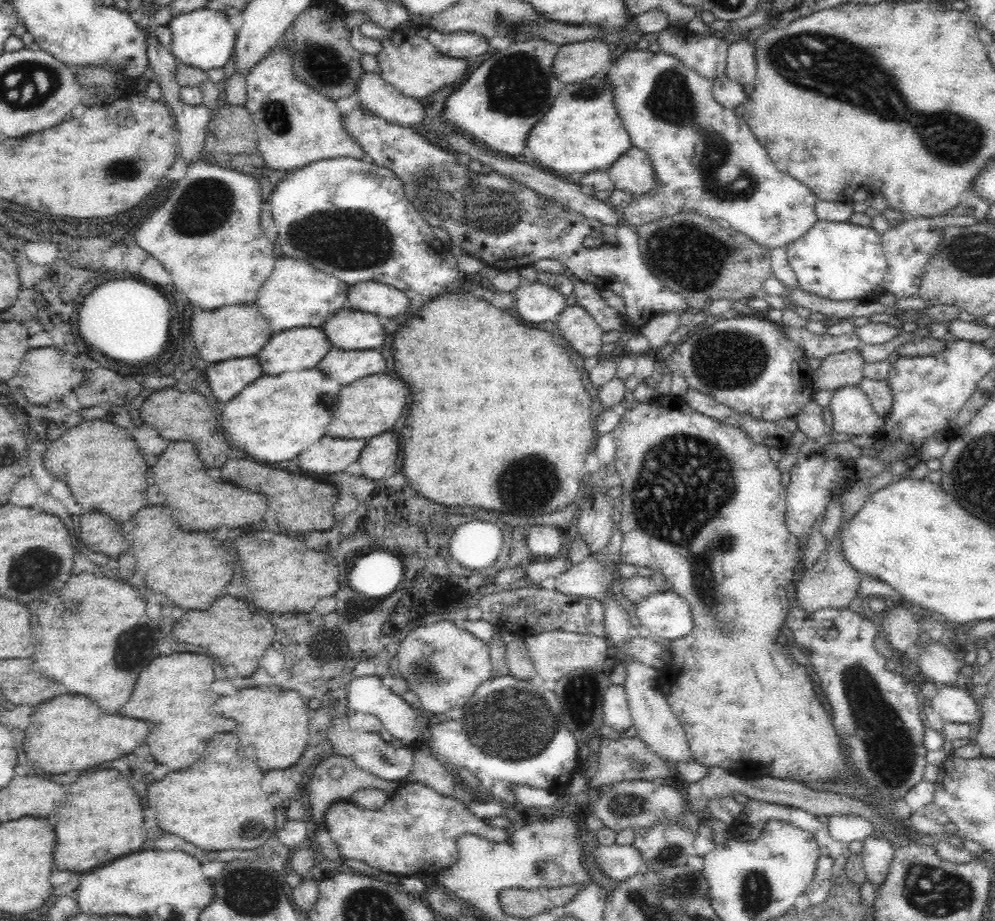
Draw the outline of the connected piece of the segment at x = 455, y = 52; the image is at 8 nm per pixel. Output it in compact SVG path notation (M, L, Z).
M432 29L428 34L429 42L444 56L468 59L484 54L489 47L489 41L474 32L442 33Z

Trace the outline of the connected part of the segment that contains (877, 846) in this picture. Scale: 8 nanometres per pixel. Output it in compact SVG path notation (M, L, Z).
M870 836L864 840L861 851L867 881L876 889L886 880L895 848L886 836Z

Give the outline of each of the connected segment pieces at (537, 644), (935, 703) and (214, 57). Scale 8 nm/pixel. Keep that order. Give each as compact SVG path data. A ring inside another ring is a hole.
M554 630L526 635L524 639L535 671L543 680L559 681L565 674L571 674L576 669L609 671L608 657L609 654L614 654L613 646L608 640L591 634Z
M952 685L938 686L937 693L931 698L931 707L940 715L945 722L955 722L960 724L969 724L972 720L978 718L978 704L976 700L969 695L966 685L958 687Z
M204 7L170 19L168 25L173 35L170 46L176 60L204 71L222 68L230 60L237 38L237 31L232 29L228 17L225 11Z

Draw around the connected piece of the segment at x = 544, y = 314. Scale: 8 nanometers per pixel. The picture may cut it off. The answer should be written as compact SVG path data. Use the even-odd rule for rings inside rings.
M540 281L524 282L516 291L516 310L524 322L555 321L568 304L566 297Z

